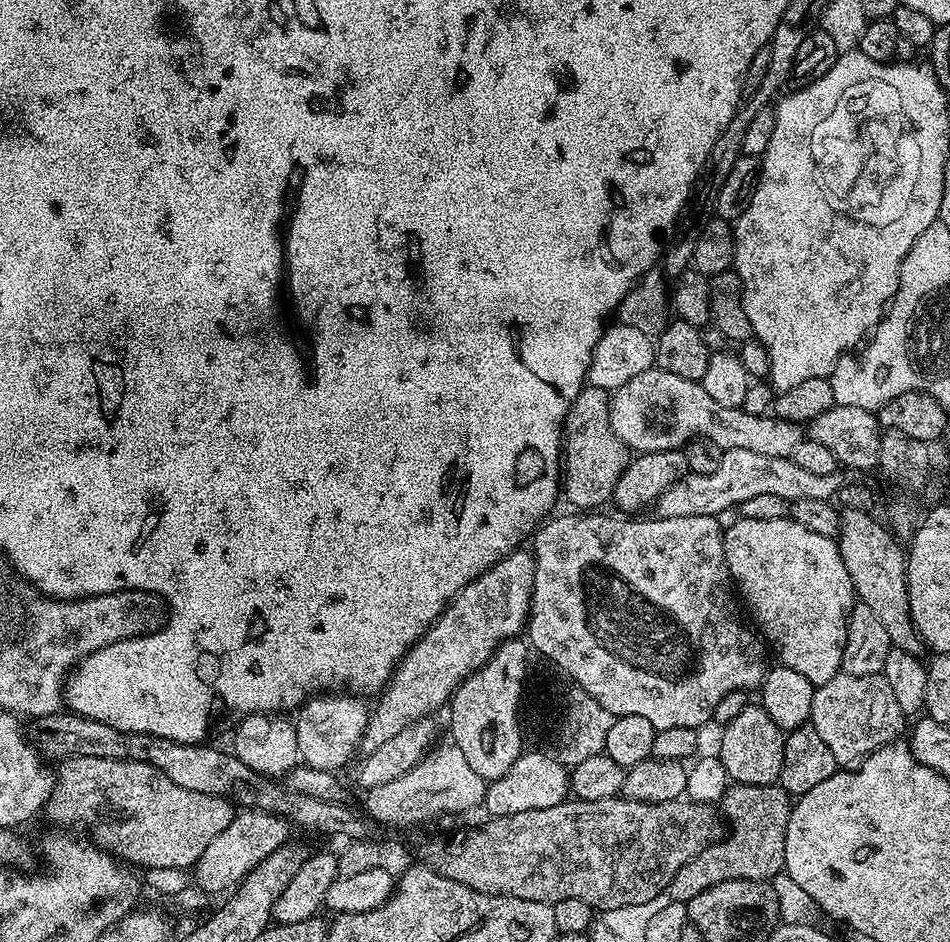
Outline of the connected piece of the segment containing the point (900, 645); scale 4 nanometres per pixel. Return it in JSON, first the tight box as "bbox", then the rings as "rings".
{"bbox":[838,508,925,657],"rings":[[[849,508],[841,511],[838,543],[842,562],[846,562],[846,574],[850,574],[855,599],[870,606],[871,612],[886,629],[892,647],[919,657],[925,647],[910,618],[906,552],[903,547],[900,549],[900,542],[893,533],[883,523],[880,525],[872,515],[871,511],[863,512]]]}

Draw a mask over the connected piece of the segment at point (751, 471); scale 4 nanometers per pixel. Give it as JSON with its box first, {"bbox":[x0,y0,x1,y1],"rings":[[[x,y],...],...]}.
{"bbox":[655,448,846,518],"rings":[[[741,448],[727,449],[721,455],[718,466],[711,474],[688,472],[675,480],[660,496],[656,497],[655,515],[666,518],[698,518],[699,516],[719,517],[727,508],[735,509],[746,498],[755,498],[757,494],[775,494],[789,502],[802,498],[832,500],[846,483],[843,471],[830,474],[810,474],[802,470],[787,456],[758,454],[755,450]]]}

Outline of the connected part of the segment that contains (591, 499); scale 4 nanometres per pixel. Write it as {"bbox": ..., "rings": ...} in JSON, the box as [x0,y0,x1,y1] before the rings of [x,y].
{"bbox":[562,386,630,510],"rings":[[[585,386],[574,398],[564,419],[562,437],[562,496],[576,510],[596,510],[599,504],[613,499],[612,491],[630,459],[630,450],[617,440],[610,426],[608,402],[610,396],[603,388]]]}

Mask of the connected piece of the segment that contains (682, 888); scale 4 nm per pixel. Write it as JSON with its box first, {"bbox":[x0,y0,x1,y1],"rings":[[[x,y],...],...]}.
{"bbox":[666,783,792,903],"rings":[[[777,783],[750,786],[742,796],[725,795],[721,808],[730,822],[730,835],[710,842],[690,862],[678,870],[666,892],[669,899],[688,903],[704,889],[726,881],[769,881],[784,869],[786,826],[792,813],[792,797]]]}

